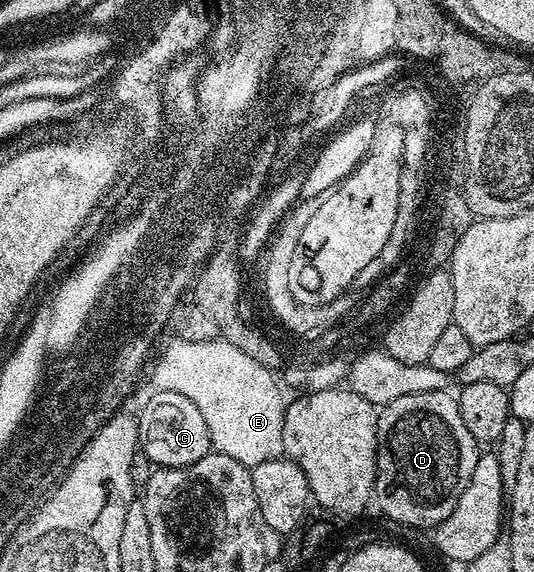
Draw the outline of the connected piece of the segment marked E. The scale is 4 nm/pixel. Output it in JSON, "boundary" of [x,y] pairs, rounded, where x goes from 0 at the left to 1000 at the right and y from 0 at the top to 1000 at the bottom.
{"boundary":[[[346,591],[335,596],[315,603],[316,626],[324,633],[313,626],[316,636],[300,640],[288,631],[283,650],[294,656],[294,673],[309,654],[324,654],[316,675],[339,678],[335,689],[350,692],[373,713],[393,757],[397,785],[468,818],[528,799],[537,696],[526,691],[528,677],[522,668],[519,677],[511,663],[513,649],[419,594],[367,598]]]}

